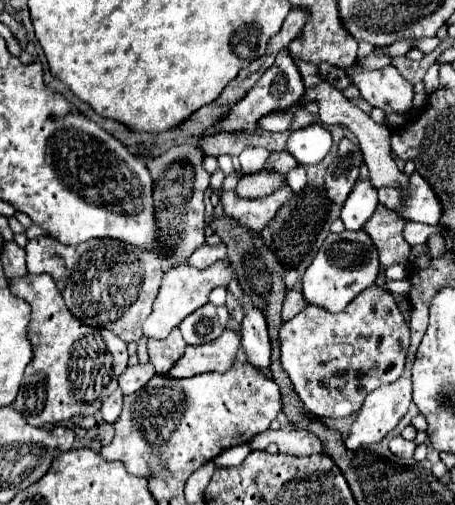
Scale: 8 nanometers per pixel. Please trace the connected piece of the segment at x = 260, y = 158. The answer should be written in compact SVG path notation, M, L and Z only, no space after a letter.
M247 146L241 156L239 156L239 162L241 162L241 172L243 174L253 174L253 172L259 172L267 160L269 152L263 150L263 148L251 148Z

